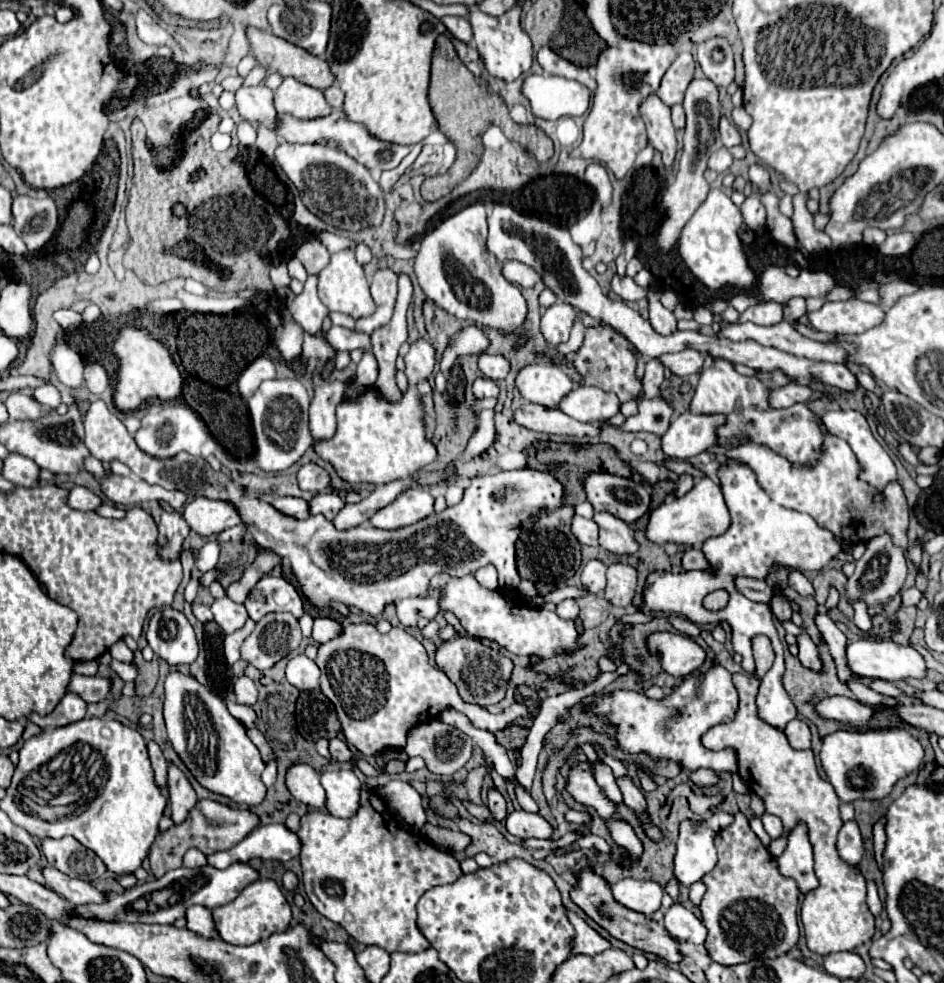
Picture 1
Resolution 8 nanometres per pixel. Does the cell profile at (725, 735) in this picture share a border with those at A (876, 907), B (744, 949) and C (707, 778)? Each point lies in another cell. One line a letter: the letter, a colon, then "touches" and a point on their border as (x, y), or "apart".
A: touches (866, 901)
B: touches (770, 852)
C: apart

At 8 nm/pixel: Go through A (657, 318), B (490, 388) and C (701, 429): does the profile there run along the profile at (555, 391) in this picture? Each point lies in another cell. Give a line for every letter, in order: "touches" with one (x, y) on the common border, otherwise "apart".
A: apart
B: apart
C: apart

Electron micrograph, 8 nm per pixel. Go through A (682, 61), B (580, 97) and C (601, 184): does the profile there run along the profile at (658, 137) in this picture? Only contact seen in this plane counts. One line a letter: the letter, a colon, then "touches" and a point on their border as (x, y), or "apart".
A: touches (662, 101)
B: apart
C: apart

